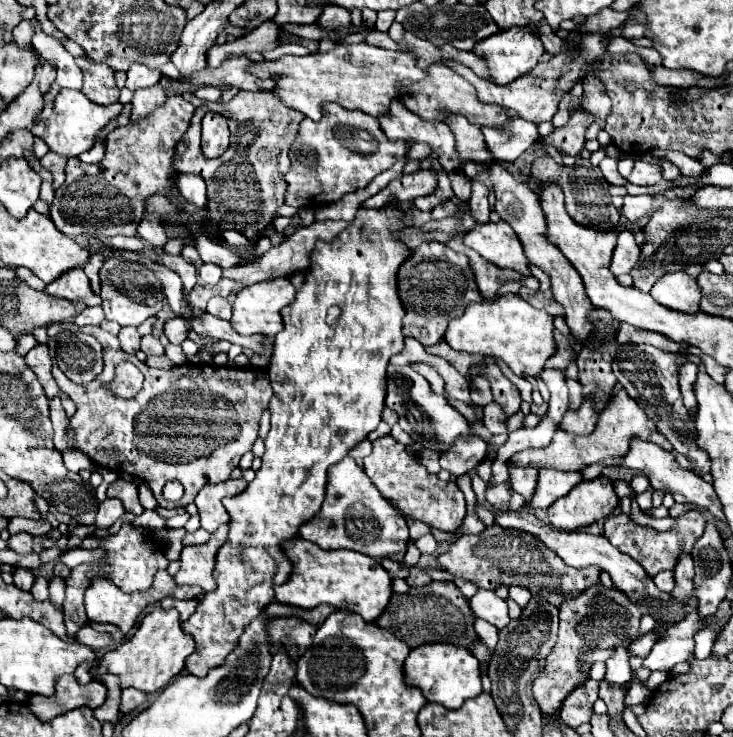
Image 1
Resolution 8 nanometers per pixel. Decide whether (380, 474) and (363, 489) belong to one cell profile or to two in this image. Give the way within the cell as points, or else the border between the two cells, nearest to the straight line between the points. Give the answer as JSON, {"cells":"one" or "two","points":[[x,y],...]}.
{"cells":"two","points":[[363,468],[365,474],[367,474],[371,482],[379,490],[380,495],[391,502],[391,504],[394,504],[407,519]]}

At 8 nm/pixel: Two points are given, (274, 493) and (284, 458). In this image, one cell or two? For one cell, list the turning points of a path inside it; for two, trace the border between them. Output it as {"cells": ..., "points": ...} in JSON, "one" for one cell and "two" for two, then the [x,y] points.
{"cells":"one","points":[[272,485]]}

